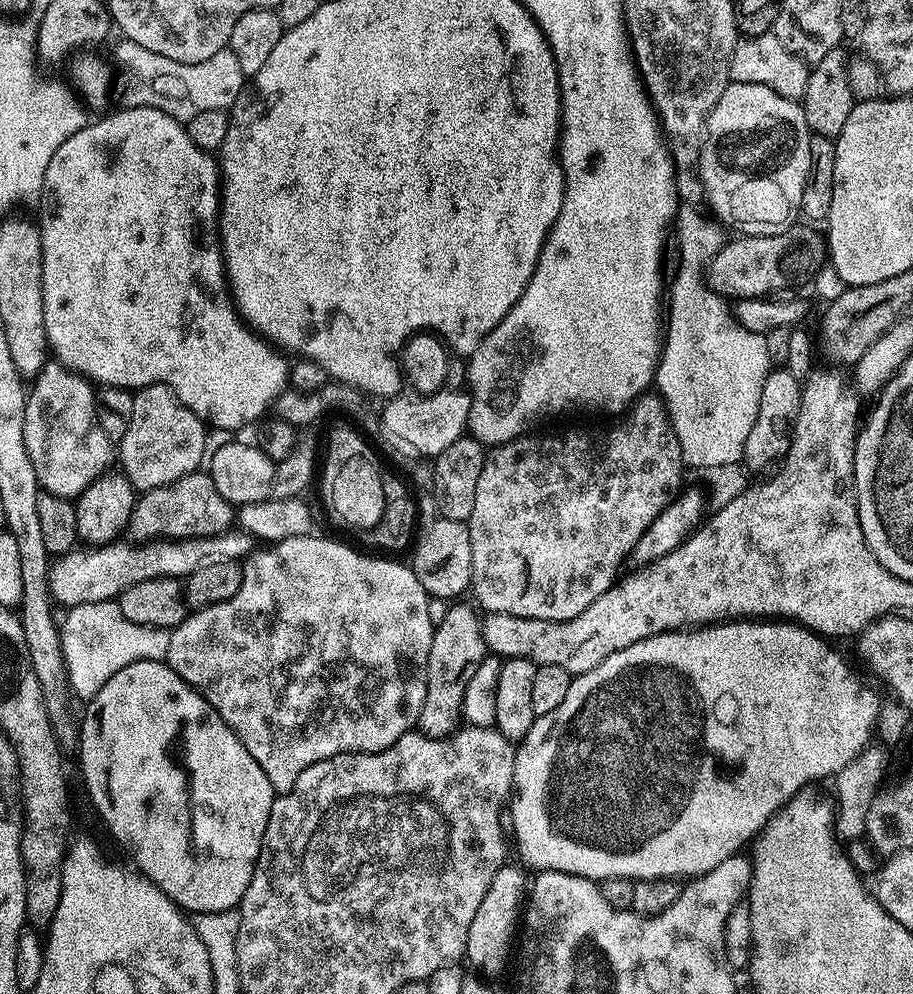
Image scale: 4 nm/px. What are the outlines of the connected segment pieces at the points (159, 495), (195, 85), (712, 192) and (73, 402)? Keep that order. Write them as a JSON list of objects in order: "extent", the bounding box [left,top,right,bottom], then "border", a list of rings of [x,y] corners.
[{"extent":[126,483,233,542],"border":[[[209,483],[206,488],[209,500],[200,500],[197,504],[195,494],[190,489],[183,488],[172,491],[168,488],[155,488],[143,493],[132,507],[132,516],[128,519],[126,529],[127,535],[136,542],[193,540],[203,536],[217,536],[233,527],[233,505],[228,504],[226,498],[222,498],[222,494],[218,494],[218,486]]]},{"extent":[116,39,246,122],"border":[[[121,39],[119,43],[116,60],[129,72],[128,81],[124,84],[125,105],[150,106],[178,121],[187,122],[194,118],[194,114],[202,114],[206,110],[231,109],[241,99],[240,91],[246,84],[246,77],[231,50],[214,54],[214,58],[206,58],[206,62],[183,64],[162,54],[154,54],[131,40]]]},{"extent":[698,83,812,236],"border":[[[729,83],[704,123],[698,161],[704,200],[712,207],[713,214],[717,216],[715,219],[725,229],[733,228],[733,233],[741,236],[777,236],[781,230],[787,229],[791,225],[788,223],[797,219],[802,206],[802,188],[806,185],[807,172],[810,170],[812,135],[803,107],[797,101],[774,94],[770,86]]]},{"extent":[24,362,114,498],"border":[[[49,362],[31,381],[24,401],[24,441],[43,491],[75,498],[86,486],[109,471],[114,444],[98,426],[96,394],[84,376],[59,362]]]}]

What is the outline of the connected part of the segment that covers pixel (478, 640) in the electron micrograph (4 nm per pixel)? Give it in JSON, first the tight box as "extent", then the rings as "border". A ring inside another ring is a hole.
{"extent":[419,602,489,738],"border":[[[456,602],[444,612],[444,617],[435,621],[430,642],[430,658],[426,666],[426,702],[422,702],[419,731],[433,738],[451,736],[457,731],[462,717],[462,694],[466,694],[466,682],[474,678],[474,670],[489,655],[482,634],[482,616],[471,603]]]}

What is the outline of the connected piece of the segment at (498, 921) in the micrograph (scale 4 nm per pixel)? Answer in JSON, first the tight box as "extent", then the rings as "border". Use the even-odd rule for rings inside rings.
{"extent":[465,864,528,978],"border":[[[505,864],[491,880],[490,888],[486,890],[486,897],[482,898],[482,903],[478,906],[477,913],[474,914],[470,931],[467,934],[465,959],[475,967],[473,968],[475,971],[486,978],[501,972],[511,948],[512,951],[514,948],[528,888],[527,879],[524,880],[520,872],[522,870],[519,867],[516,868],[511,864]]]}

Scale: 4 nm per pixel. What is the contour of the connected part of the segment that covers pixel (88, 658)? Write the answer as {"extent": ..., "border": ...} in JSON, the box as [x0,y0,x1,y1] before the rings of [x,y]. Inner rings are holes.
{"extent":[59,600,169,702],"border":[[[116,600],[90,602],[82,606],[69,608],[63,615],[64,620],[62,616],[62,623],[59,625],[59,629],[60,650],[64,656],[64,671],[68,675],[68,687],[71,695],[75,699],[77,696],[81,702],[87,702],[95,698],[98,690],[102,690],[102,686],[106,686],[106,682],[110,682],[110,678],[114,678],[114,674],[118,674],[118,670],[122,670],[134,662],[164,660],[167,657],[169,629],[147,628],[130,622],[122,614],[122,610]]]}

